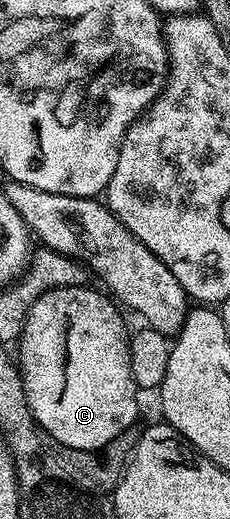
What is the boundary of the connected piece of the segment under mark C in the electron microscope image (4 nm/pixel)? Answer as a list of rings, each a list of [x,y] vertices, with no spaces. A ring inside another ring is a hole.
[[[93,286],[52,288],[50,292],[43,294],[33,303],[19,337],[19,345],[21,344],[21,360],[19,356],[21,381],[25,387],[31,414],[37,419],[37,427],[41,429],[42,433],[55,438],[63,446],[91,452],[105,450],[119,434],[123,434],[124,431],[132,429],[137,424],[135,422],[137,420],[137,395],[139,395],[139,389],[131,372],[131,354],[129,353],[131,341],[129,341],[129,328],[125,325],[124,318],[121,317],[120,310],[122,311],[122,309],[104,291],[101,292],[96,292]]]

